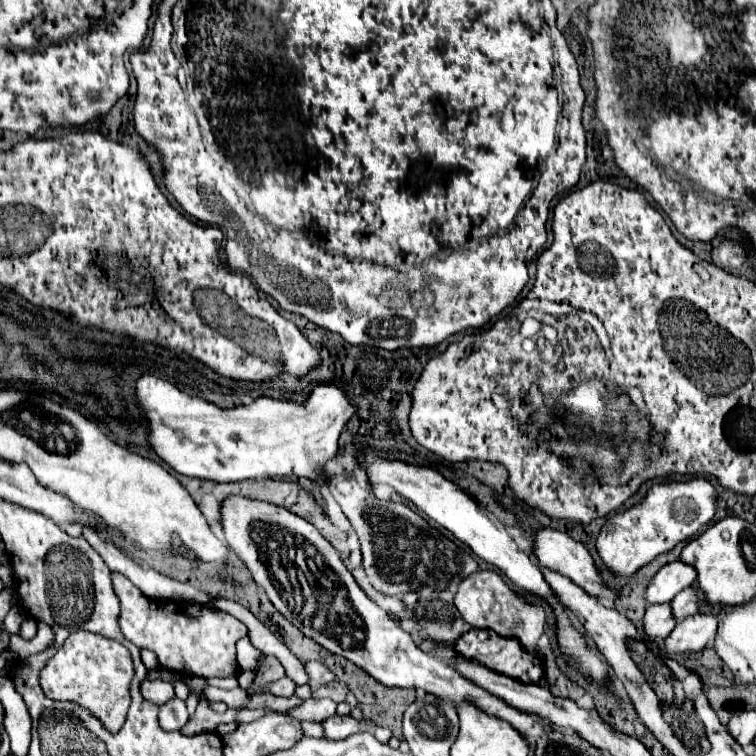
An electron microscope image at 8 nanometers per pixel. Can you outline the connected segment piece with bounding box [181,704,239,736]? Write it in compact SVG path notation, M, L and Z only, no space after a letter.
M199 704L199 708L187 720L187 724L181 728L181 732L187 734L187 736L195 736L195 734L203 734L203 732L213 732L217 724L221 724L221 722L233 722L237 712L239 710L227 710L225 714L215 714L215 712L209 712L207 706Z

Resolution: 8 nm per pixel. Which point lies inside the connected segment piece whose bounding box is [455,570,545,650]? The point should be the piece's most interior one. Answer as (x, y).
(485, 601)

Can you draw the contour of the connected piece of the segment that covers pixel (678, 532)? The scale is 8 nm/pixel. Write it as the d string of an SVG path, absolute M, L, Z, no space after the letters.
M703 478L657 484L647 492L645 500L639 506L615 514L605 522L595 542L597 554L615 576L633 576L655 556L669 552L675 544L695 536L703 526L711 522L715 508L715 488Z

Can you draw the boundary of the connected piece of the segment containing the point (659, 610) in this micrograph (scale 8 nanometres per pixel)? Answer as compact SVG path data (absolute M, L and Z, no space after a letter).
M655 604L647 606L645 616L643 616L643 634L651 640L665 638L675 626L675 618L671 614L669 604Z

